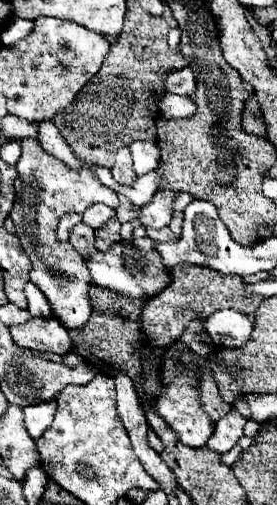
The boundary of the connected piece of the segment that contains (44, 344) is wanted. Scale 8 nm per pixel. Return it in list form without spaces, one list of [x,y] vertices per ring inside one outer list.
[[[31,317],[19,327],[35,327],[35,351],[51,351],[57,355],[71,351],[69,331],[57,319]]]

